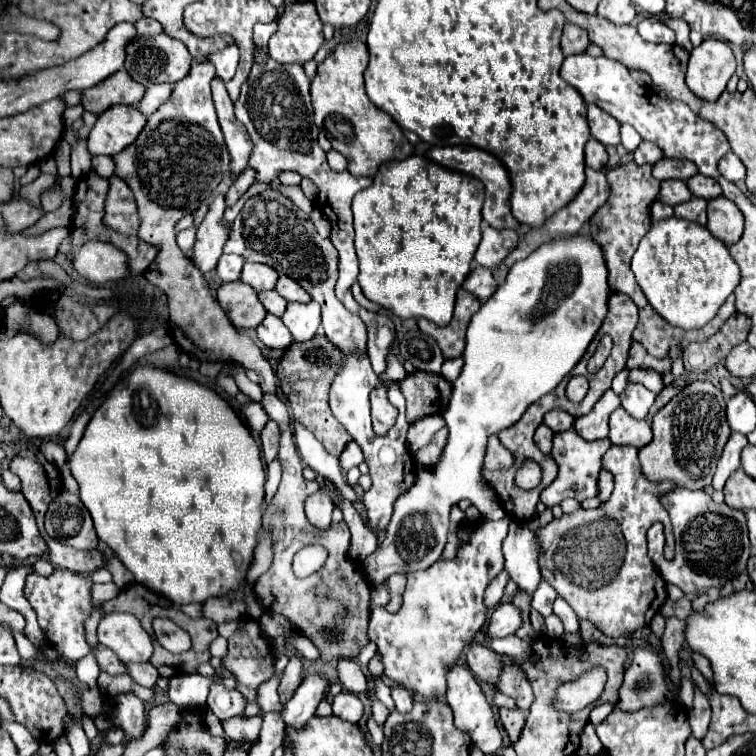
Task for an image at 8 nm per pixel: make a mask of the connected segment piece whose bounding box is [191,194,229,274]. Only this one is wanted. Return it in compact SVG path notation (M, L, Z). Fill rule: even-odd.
M215 196L215 200L209 206L209 212L205 216L205 220L201 222L201 226L197 228L197 236L195 236L195 246L193 246L193 264L203 272L211 272L217 266L217 260L223 254L223 246L227 242L227 232L219 220L225 212L225 200L223 196Z

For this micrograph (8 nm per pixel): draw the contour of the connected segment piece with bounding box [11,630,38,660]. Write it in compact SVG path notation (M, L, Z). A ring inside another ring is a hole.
M11 630L11 634L13 634L21 658L26 660L37 659L38 651L22 632Z

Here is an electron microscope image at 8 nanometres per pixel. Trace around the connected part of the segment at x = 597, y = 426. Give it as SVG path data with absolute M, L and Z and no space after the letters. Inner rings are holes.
M607 390L601 400L595 404L595 408L587 414L587 416L579 416L575 420L575 430L581 438L585 440L599 440L599 438L605 438L607 436L607 422L609 422L609 416L615 408L621 406L621 400L619 396L613 392L613 390Z

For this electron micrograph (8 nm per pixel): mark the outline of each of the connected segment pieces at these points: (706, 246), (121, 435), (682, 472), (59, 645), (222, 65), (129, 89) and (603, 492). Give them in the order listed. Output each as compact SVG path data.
M675 216L651 224L633 254L631 268L657 314L683 330L697 330L711 322L739 284L739 266L731 260L729 248L705 226Z
M147 366L147 368L137 368L127 376L127 380L121 380L115 388L105 397L100 407L92 414L88 423L85 436L81 438L77 450L69 456L69 470L71 476L77 480L79 490L81 490L81 500L87 506L87 510L93 516L97 536L115 552L115 556L125 564L125 568L135 576L135 582L143 584L145 588L163 594L167 600L173 604L189 604L189 602L199 602L203 604L209 598L215 596L227 596L229 592L243 592L245 594L245 604L247 604L247 614L255 620L259 620L265 610L257 602L257 596L253 590L247 590L245 574L253 562L253 552L257 546L257 534L263 524L263 498L265 498L265 470L261 464L261 452L253 436L249 434L247 426L239 420L239 416L231 410L231 406L219 398L215 392L209 388L189 380L181 378L175 374L169 374L165 370Z
M697 380L685 386L667 406L653 416L653 440L639 448L639 462L649 482L671 480L689 490L705 490L717 468L717 460L731 434L725 420L725 400L721 390L707 382Z
M57 568L49 578L31 574L25 584L25 598L35 608L39 626L45 638L55 646L57 652L61 652L65 658L73 662L89 654L89 644L85 642L85 630L83 630L83 622L91 614L91 580L89 578L61 570L61 568Z
M229 44L227 48L223 48L219 54L211 54L207 56L207 60L211 60L215 66L217 66L217 76L227 82L233 78L235 74L235 68L237 68L237 62L239 62L239 48L235 44Z
M117 70L101 84L83 90L81 92L81 106L87 112L99 114L113 104L137 106L139 100L143 98L143 94L145 94L145 88L139 82L131 80L127 70Z
M601 470L601 480L599 480L599 500L605 502L613 491L613 474L609 470Z

